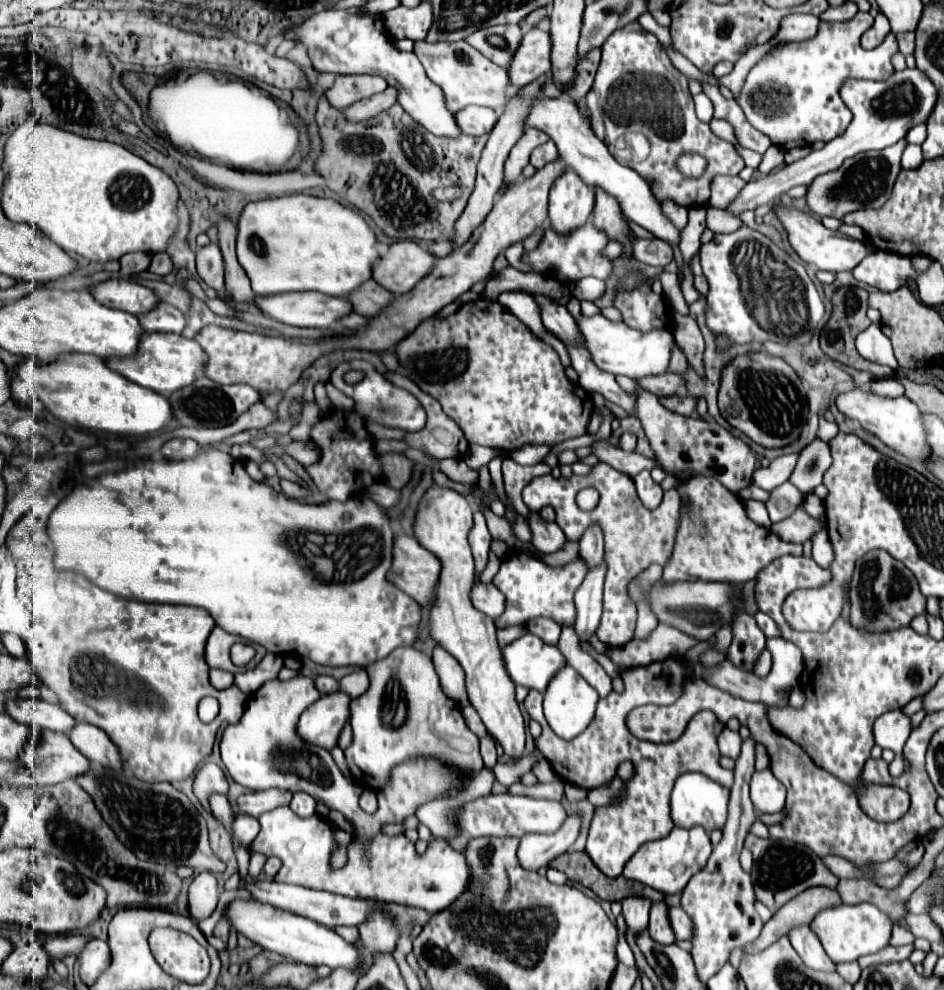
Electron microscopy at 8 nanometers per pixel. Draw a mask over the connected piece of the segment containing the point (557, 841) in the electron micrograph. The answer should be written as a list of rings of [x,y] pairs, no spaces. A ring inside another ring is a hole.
[[[572,815],[564,821],[564,825],[556,833],[524,835],[518,847],[520,865],[528,871],[538,871],[540,867],[548,867],[550,861],[554,861],[558,855],[566,853],[572,847],[572,843],[578,837],[578,831],[580,831],[580,819]]]

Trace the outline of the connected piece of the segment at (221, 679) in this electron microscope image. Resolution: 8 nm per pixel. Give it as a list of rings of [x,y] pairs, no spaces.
[[[210,669],[210,683],[216,689],[226,689],[226,687],[230,687],[234,683],[234,675],[226,673],[222,669]]]

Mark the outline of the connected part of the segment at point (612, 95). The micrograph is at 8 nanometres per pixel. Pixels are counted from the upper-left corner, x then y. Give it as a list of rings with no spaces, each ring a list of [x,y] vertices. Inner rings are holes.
[[[630,23],[606,39],[596,81],[586,95],[586,109],[590,113],[594,133],[608,145],[610,151],[614,151],[614,141],[620,133],[640,131],[648,137],[650,155],[640,163],[626,161],[626,165],[638,171],[644,179],[654,181],[652,191],[660,201],[672,199],[686,209],[706,207],[710,201],[712,179],[716,175],[738,175],[740,169],[744,169],[744,161],[734,145],[716,137],[710,131],[710,125],[696,117],[686,75],[670,63],[664,47],[652,33],[644,31],[640,23]],[[640,107],[644,113],[642,117]],[[686,151],[700,153],[708,159],[706,173],[696,181],[682,177],[674,169],[674,159]]]

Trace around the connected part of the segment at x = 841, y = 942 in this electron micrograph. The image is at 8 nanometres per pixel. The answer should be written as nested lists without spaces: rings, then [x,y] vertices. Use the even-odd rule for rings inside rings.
[[[858,903],[858,905],[838,905],[820,911],[810,923],[810,927],[822,941],[828,957],[838,965],[846,961],[856,961],[862,955],[878,953],[882,947],[886,947],[892,935],[894,919],[870,903]]]

